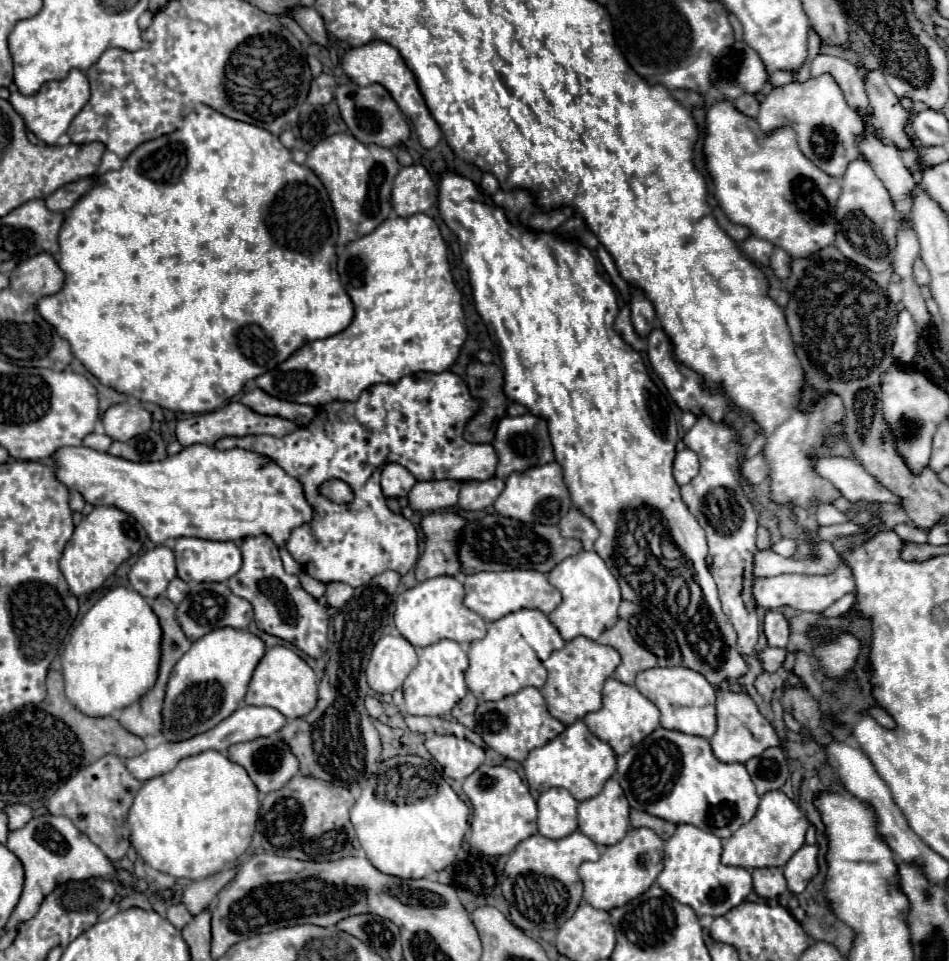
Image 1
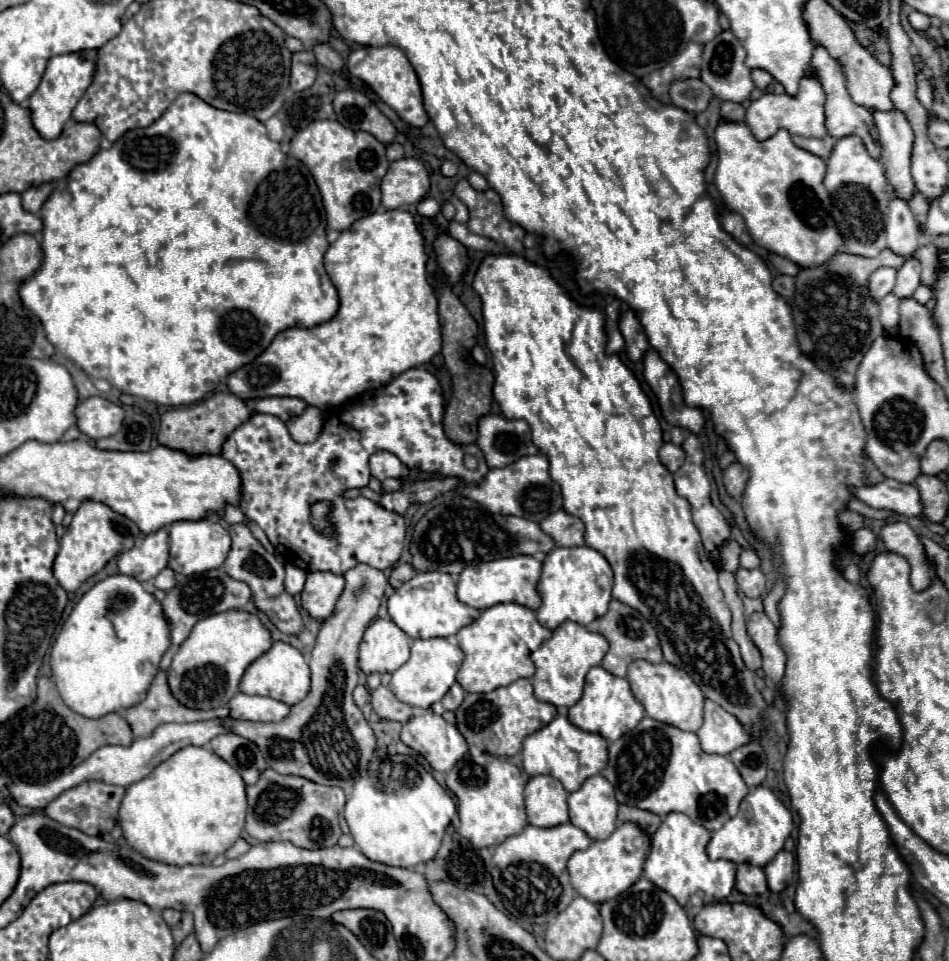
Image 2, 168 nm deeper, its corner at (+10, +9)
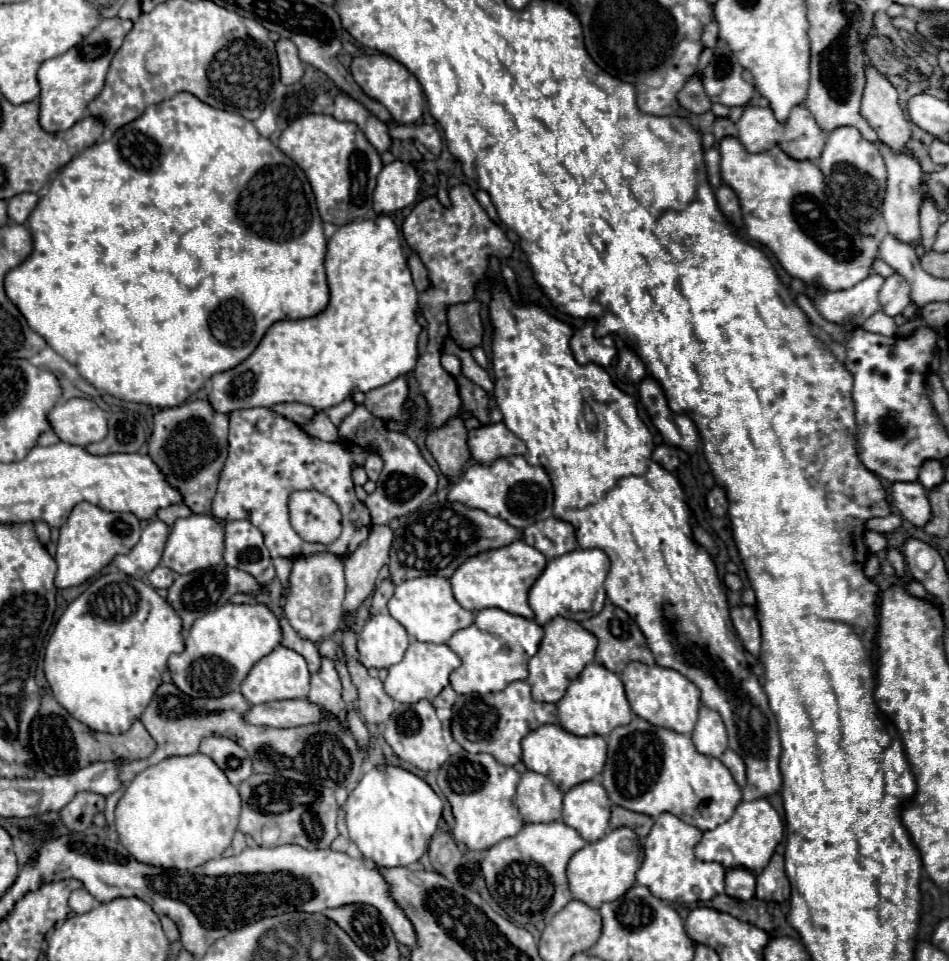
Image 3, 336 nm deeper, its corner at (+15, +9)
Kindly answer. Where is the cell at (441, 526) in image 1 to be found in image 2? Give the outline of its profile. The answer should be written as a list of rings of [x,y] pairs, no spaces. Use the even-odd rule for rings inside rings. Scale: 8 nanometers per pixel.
[[[403,563],[403,565],[397,565],[389,577],[389,583],[397,589],[397,585],[403,585],[405,581],[409,581],[409,577],[413,577],[417,571],[411,563]]]

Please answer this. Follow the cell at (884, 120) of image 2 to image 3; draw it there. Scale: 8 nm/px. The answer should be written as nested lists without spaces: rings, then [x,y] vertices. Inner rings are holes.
[[[880,145],[880,151],[884,153],[884,161],[886,161],[886,167],[888,167],[888,187],[886,187],[886,197],[884,197],[884,205],[882,205],[886,231],[892,237],[896,237],[898,241],[914,247],[920,241],[918,213],[920,213],[922,199],[920,199],[920,191],[916,189],[916,185],[920,185],[922,169],[910,153],[894,155],[894,153],[888,153],[888,149],[884,149],[884,145]]]

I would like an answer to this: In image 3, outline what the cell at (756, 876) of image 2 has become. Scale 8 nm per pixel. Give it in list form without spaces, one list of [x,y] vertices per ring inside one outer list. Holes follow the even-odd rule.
[[[728,869],[724,883],[726,883],[726,895],[728,897],[742,899],[742,901],[748,901],[750,897],[754,897],[756,879],[746,869]]]

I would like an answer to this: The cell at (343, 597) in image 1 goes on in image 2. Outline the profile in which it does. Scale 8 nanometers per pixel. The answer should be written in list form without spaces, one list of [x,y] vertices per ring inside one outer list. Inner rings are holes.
[[[309,573],[309,581],[305,583],[305,593],[301,593],[301,605],[309,611],[309,615],[317,621],[329,617],[335,607],[337,597],[345,587],[343,575],[335,573]]]

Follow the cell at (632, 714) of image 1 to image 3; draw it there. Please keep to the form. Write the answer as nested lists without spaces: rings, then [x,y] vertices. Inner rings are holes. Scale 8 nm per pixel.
[[[588,663],[582,673],[570,683],[564,697],[556,703],[560,727],[572,735],[588,737],[588,735],[608,735],[618,725],[628,725],[632,719],[630,703],[624,695],[624,685],[620,677],[598,663]]]

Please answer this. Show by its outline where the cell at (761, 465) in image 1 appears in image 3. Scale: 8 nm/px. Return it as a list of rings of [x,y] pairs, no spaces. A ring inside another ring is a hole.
[[[714,487],[714,489],[708,493],[706,507],[710,509],[710,513],[712,513],[714,517],[724,517],[724,515],[726,515],[726,509],[728,509],[728,501],[726,501],[724,489]]]

